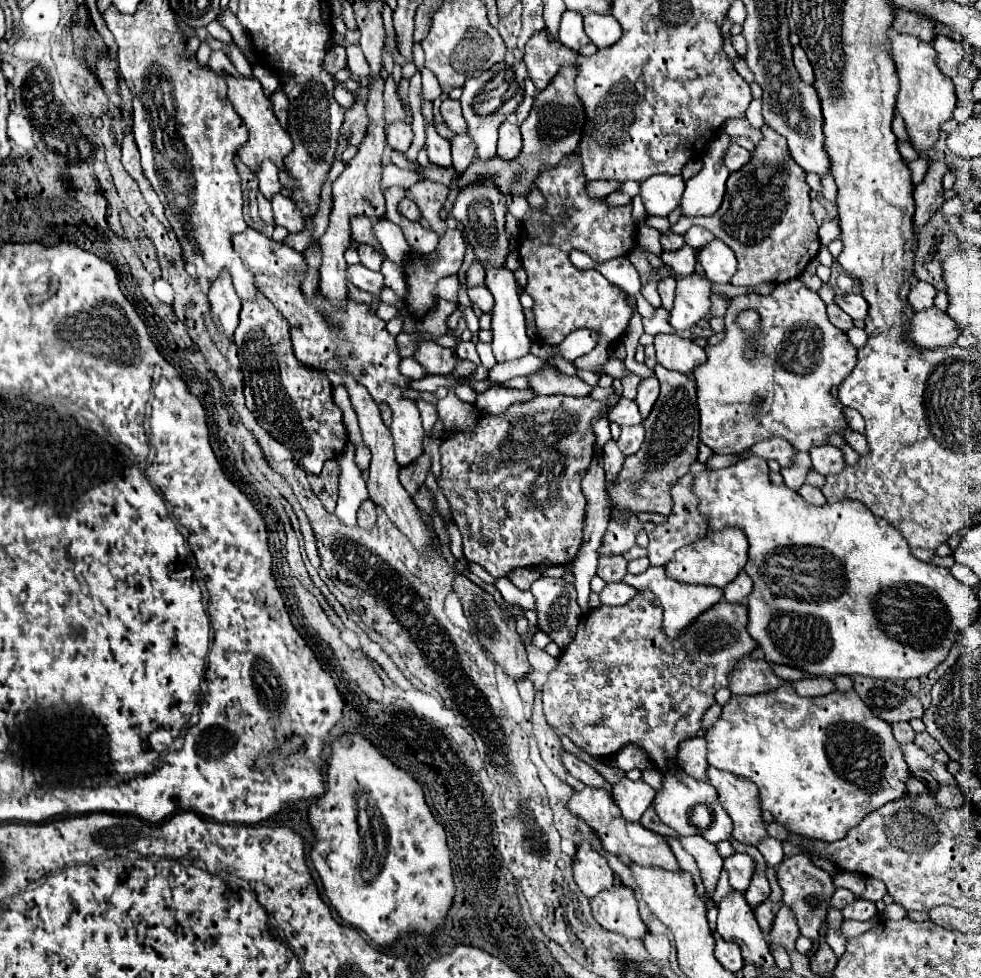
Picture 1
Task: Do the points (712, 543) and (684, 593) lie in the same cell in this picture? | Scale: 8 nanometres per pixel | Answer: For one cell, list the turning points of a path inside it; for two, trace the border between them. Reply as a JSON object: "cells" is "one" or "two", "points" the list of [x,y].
{"cells":"two","points":[[666,566],[666,571],[668,572],[670,579],[677,580],[678,583],[713,585],[714,587],[719,587],[723,589]]}

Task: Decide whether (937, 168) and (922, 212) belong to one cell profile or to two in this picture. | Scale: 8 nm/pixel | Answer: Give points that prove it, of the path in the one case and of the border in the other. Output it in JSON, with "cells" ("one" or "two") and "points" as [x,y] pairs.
{"cells":"one","points":[[930,181]]}

